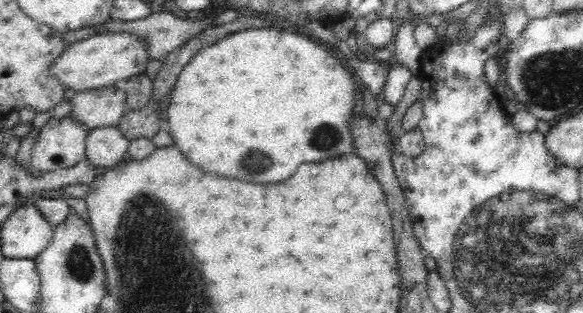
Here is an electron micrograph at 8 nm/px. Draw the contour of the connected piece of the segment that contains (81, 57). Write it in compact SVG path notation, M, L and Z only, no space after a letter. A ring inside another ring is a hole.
M102 32L66 47L66 50L50 64L50 75L72 91L86 92L122 85L130 76L143 74L148 62L146 47L138 41L138 37L126 33Z

